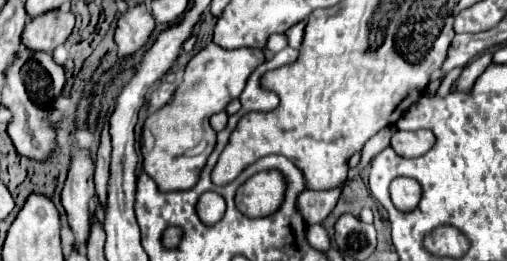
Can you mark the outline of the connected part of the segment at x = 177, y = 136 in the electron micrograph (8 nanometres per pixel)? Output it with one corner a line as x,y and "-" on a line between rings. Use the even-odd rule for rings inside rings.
212,42
188,62
184,80
176,88
174,98
168,102
168,106
150,114
142,130
142,168
154,178
162,192
188,190
196,184
198,174
216,142
216,132
210,128
208,118
224,110
230,100
242,94
248,76
264,60
266,56
258,48
224,50
-
200,142
206,142
206,148
202,152
192,152

